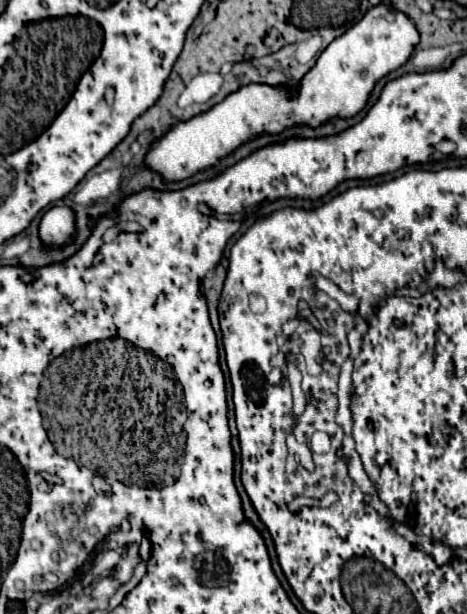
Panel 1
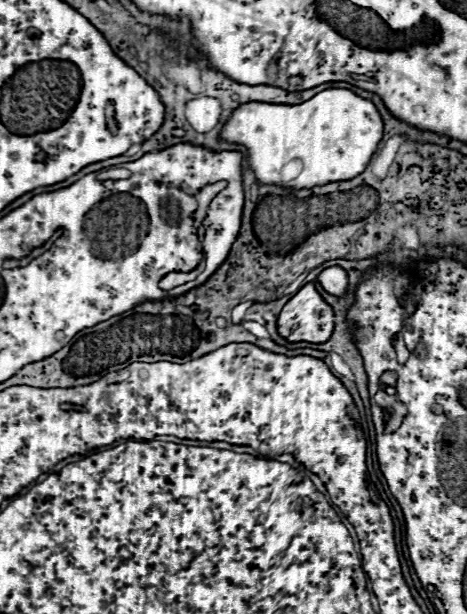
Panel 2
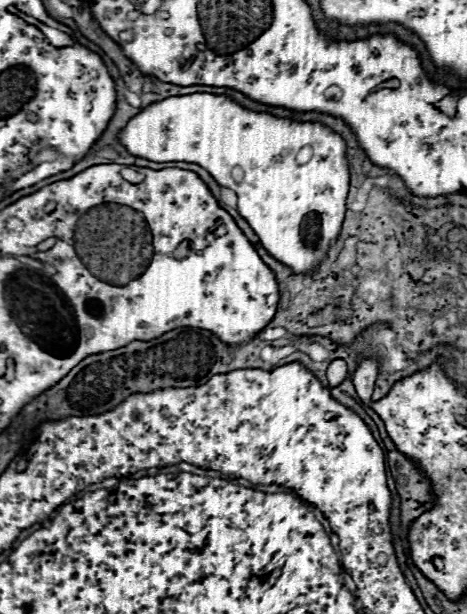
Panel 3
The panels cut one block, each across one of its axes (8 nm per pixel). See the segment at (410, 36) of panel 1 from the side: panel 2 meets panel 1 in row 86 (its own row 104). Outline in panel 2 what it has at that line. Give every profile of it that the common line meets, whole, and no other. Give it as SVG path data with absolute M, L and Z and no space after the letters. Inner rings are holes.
M344 88L324 90L296 106L240 104L220 132L220 140L242 144L248 150L248 166L260 184L292 190L356 178L368 166L380 138L382 118L376 106ZM292 160L302 162L302 172L294 180L280 184L280 172Z

